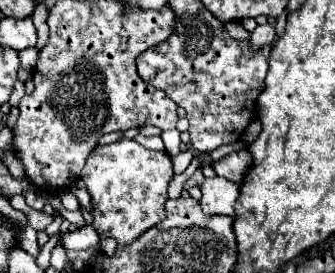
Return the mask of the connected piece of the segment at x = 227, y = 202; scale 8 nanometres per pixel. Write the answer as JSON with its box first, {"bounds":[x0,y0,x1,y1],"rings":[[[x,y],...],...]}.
{"bounds":[202,178,240,214],"rings":[[[204,178],[202,190],[202,210],[204,214],[234,214],[234,204],[240,196],[240,186],[226,178]]]}

